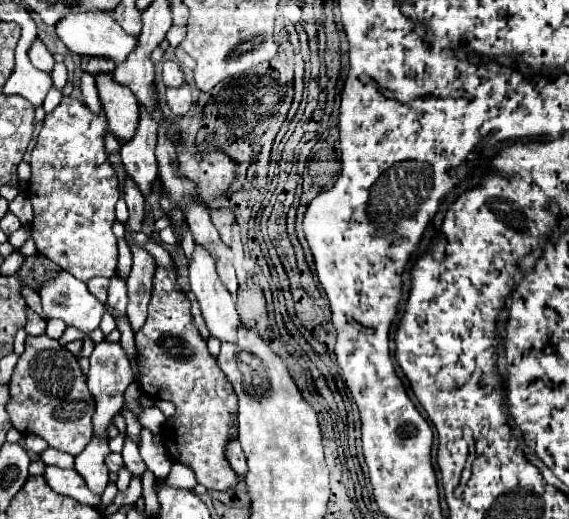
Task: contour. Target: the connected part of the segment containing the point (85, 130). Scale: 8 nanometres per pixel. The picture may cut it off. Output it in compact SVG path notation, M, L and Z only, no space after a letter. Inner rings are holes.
M63 96L61 104L45 116L43 128L39 132L37 144L31 152L31 182L27 188L27 198L33 204L35 218L31 222L31 236L35 238L39 254L53 260L63 270L71 272L77 280L87 282L95 276L111 278L117 268L117 238L113 234L113 242L107 240L111 232L111 224L115 220L115 202L119 200L119 182L107 160L107 150L103 144L103 134L107 130L107 120L101 114L93 114L83 102ZM113 176L113 184L105 178Z

